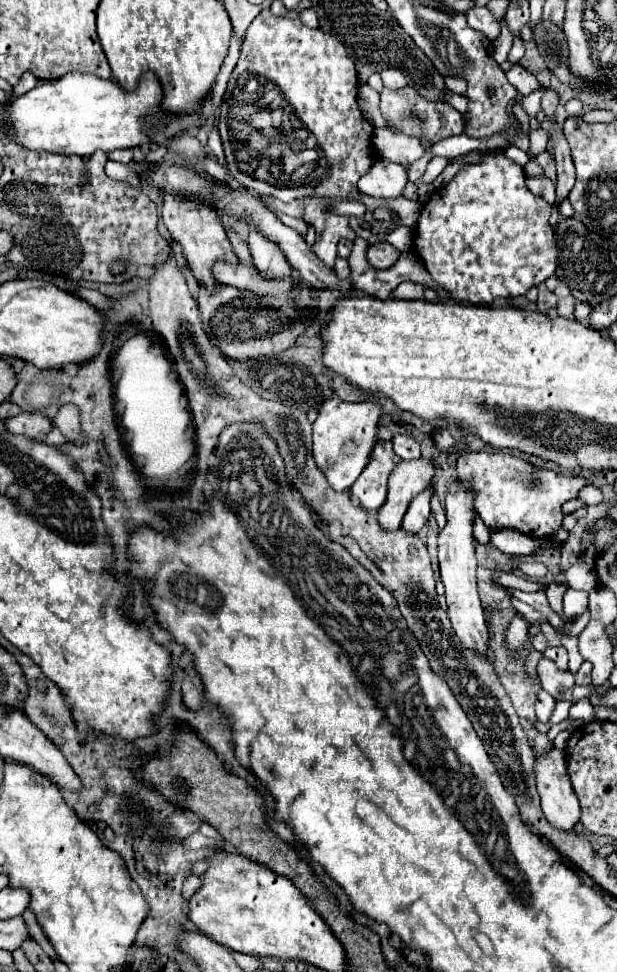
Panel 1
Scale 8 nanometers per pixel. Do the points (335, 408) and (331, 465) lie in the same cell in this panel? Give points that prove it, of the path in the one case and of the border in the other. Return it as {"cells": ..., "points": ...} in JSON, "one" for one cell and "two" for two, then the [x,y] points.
{"cells":"one","points":[[336,436]]}

